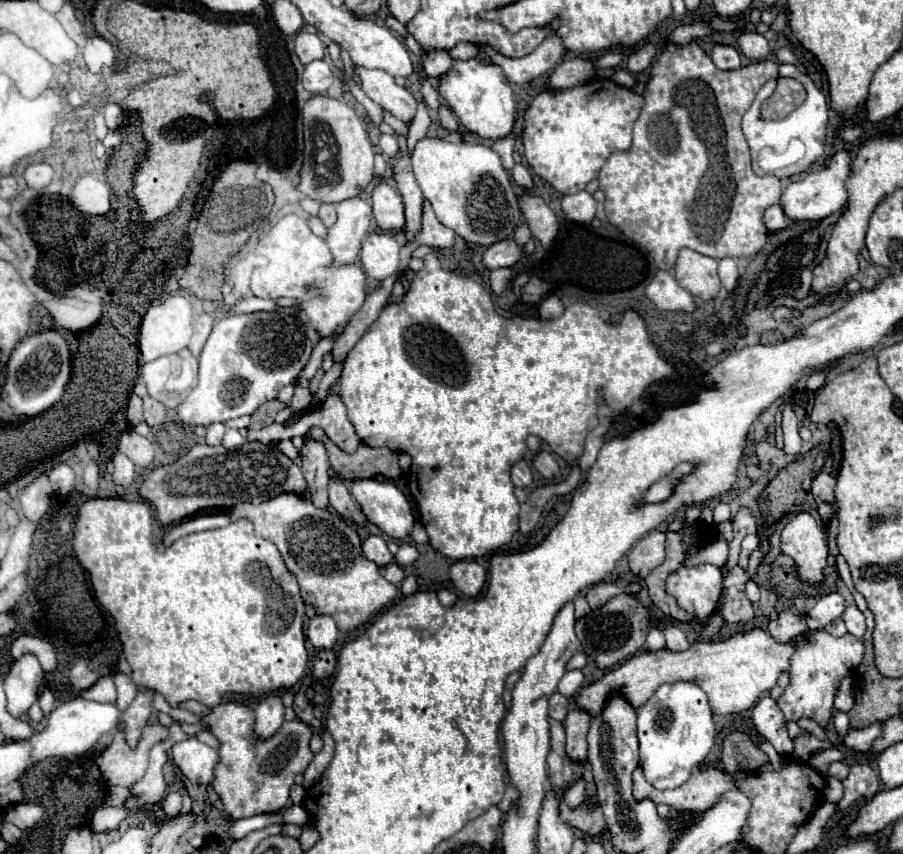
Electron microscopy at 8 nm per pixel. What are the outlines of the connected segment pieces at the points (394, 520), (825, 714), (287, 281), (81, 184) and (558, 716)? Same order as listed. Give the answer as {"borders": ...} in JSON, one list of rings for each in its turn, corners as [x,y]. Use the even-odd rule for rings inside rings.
{"borders":[[[[354,480],[350,488],[366,518],[394,540],[410,536],[414,514],[408,498],[388,480]]],[[[806,632],[806,644],[798,646],[790,658],[790,686],[778,700],[778,706],[788,720],[800,720],[808,716],[820,726],[832,718],[834,712],[834,692],[842,676],[852,674],[854,666],[860,664],[864,654],[864,642],[854,634],[844,634],[842,638],[832,638],[824,632]]],[[[296,214],[284,216],[260,242],[256,244],[256,266],[252,270],[252,292],[258,298],[298,300],[298,316],[306,318],[306,324],[316,330],[320,338],[336,336],[338,328],[344,328],[350,318],[362,308],[366,300],[366,272],[362,266],[346,264],[336,268],[332,254],[324,238],[316,236],[306,220]]],[[[80,178],[76,186],[76,194],[72,188],[72,206],[84,216],[98,216],[110,210],[110,188],[106,182],[96,182],[94,178]]],[[[554,692],[550,698],[548,698],[548,716],[562,722],[568,714],[568,706],[570,706],[570,698],[562,696],[560,692]]]]}

